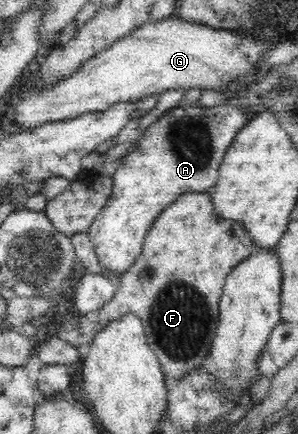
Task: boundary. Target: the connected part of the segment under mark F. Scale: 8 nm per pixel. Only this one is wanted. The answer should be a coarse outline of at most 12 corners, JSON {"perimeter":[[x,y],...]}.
{"perimeter":[[210,193],[161,211],[112,300],[56,336],[142,319],[165,376],[200,365],[254,237]]}

